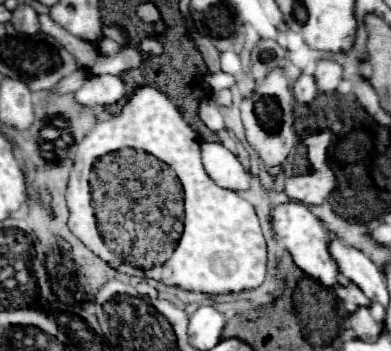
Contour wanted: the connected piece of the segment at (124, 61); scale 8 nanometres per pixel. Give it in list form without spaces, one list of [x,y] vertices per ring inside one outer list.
[[[123,47],[121,53],[113,55],[113,57],[99,57],[93,67],[89,69],[89,75],[103,75],[103,73],[111,73],[111,75],[121,75],[127,69],[135,69],[141,67],[147,53],[135,53],[142,51],[133,49],[133,47]]]

